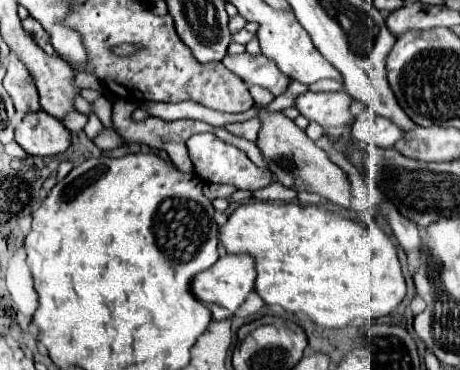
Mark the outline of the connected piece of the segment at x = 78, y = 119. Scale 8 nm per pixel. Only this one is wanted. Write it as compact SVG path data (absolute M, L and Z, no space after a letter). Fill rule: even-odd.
M73 111L73 113L69 113L69 115L63 119L63 123L65 123L65 127L67 127L71 133L79 133L79 131L83 131L83 127L85 127L85 123L87 123L87 117L81 115L81 113L77 113L77 111Z

